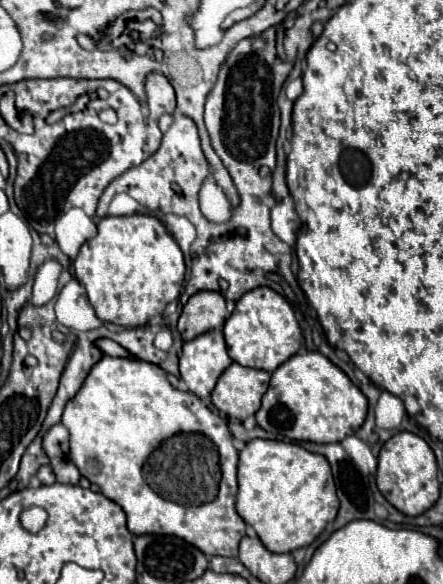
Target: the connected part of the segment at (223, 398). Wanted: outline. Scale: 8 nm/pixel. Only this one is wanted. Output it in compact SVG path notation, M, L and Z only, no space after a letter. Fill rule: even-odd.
M234 362L224 370L216 388L212 390L212 404L218 412L242 422L258 412L260 400L268 390L268 382L268 372L244 368Z

